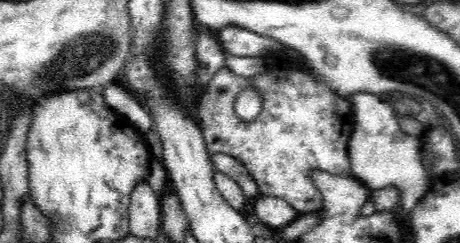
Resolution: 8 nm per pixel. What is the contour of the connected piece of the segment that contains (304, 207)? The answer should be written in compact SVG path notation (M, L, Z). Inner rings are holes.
M276 49L263 56L265 71L262 74L244 78L236 76L225 66L220 68L203 89L198 100L198 123L201 128L204 143L208 153L228 154L237 159L252 179L258 184L263 196L274 196L285 200L302 217L308 213L318 212L323 208L322 193L312 183L312 173L316 171L328 172L346 177L353 177L352 167L348 157L348 141L354 126L352 105L348 98L338 95L328 87L328 83L318 77L314 71L298 61L290 61L284 50ZM246 88L258 88L263 98L261 113L252 120L244 122L235 113L235 102L238 94Z

